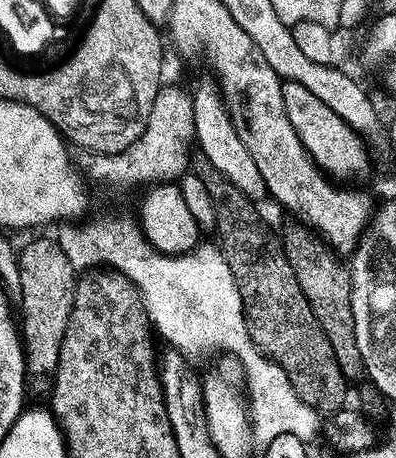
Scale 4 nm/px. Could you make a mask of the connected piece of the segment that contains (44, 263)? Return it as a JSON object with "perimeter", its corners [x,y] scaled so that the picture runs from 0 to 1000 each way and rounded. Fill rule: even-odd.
{"perimeter":[[[139,522],[81,524],[61,544],[53,539],[45,550],[45,590],[51,592],[45,690],[56,701],[66,812],[76,823],[78,854],[83,847],[91,856],[119,858],[126,825],[141,819],[157,738],[177,703],[197,590],[177,572],[177,563],[167,563],[167,546],[157,546],[157,537]]]}

